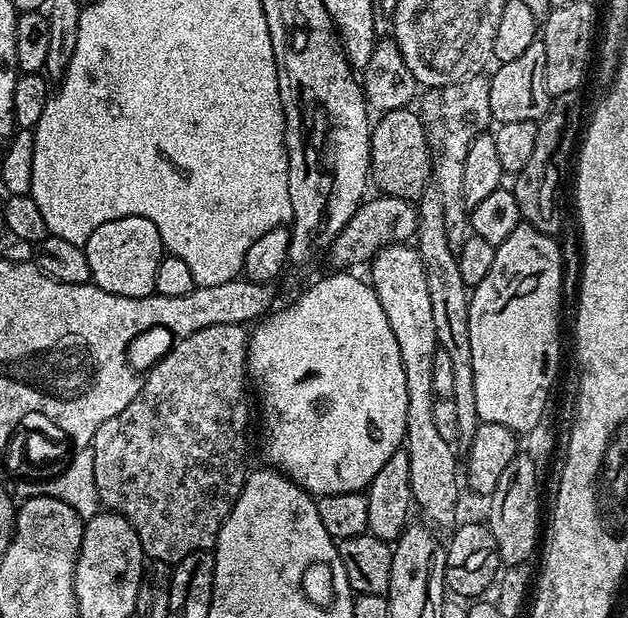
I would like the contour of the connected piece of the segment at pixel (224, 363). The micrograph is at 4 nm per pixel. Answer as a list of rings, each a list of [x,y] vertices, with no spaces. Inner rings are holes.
[[[244,324],[237,325],[209,325],[209,329],[201,329],[193,332],[192,335],[182,336],[179,343],[160,363],[155,363],[151,367],[151,372],[142,376],[139,392],[117,417],[109,417],[91,442],[93,451],[94,480],[96,482],[99,502],[108,511],[115,511],[137,533],[141,541],[141,549],[148,560],[157,563],[180,563],[189,553],[198,551],[211,551],[215,546],[221,525],[229,517],[233,505],[239,499],[239,494],[243,488],[243,482],[247,480],[249,466],[247,467],[247,426],[251,423],[251,407],[247,404],[247,383],[249,376],[247,373],[247,344],[249,342],[249,331]]]

